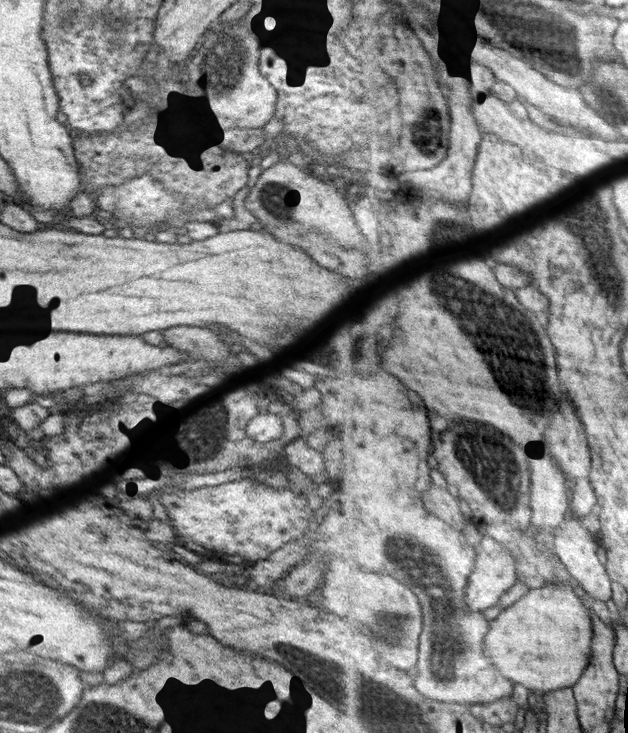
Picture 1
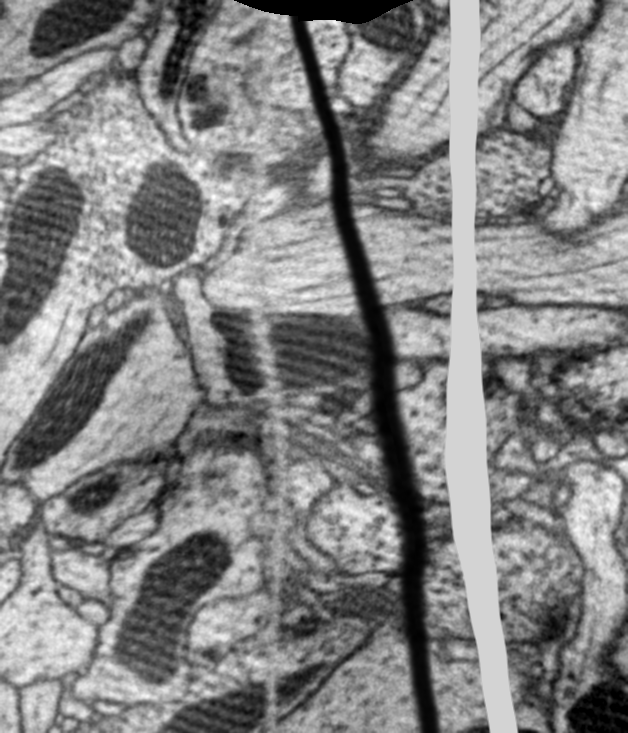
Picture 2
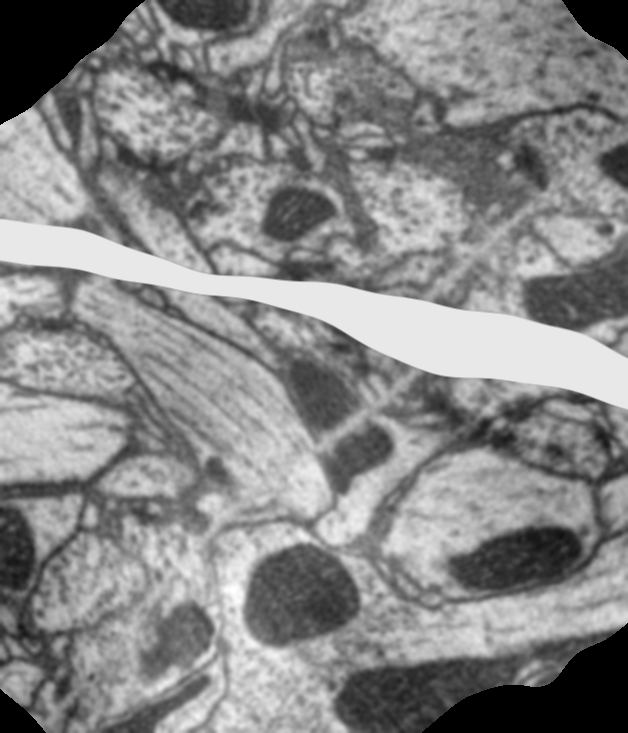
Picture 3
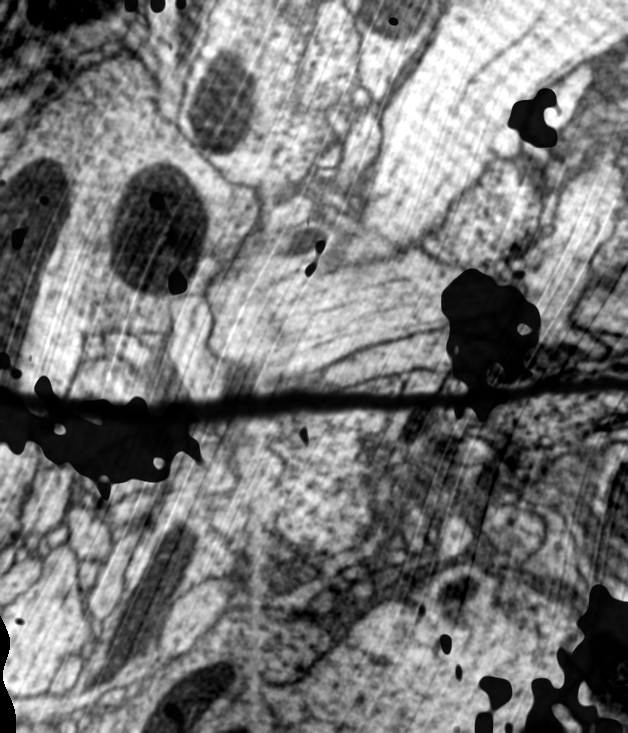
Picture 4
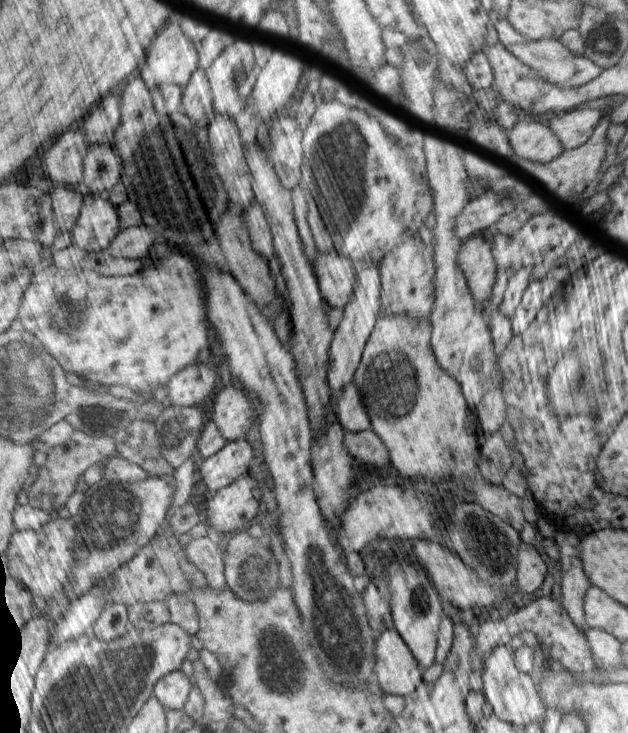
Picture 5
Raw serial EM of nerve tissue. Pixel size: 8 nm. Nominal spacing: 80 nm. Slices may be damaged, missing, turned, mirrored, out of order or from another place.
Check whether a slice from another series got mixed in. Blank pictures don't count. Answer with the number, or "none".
5

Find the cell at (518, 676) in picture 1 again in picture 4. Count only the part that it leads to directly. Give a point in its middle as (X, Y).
(31, 637)

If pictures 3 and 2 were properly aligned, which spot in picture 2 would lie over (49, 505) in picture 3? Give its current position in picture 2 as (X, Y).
(375, 69)

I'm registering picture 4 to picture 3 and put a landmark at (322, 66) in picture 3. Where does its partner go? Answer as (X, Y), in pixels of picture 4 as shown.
(529, 560)

